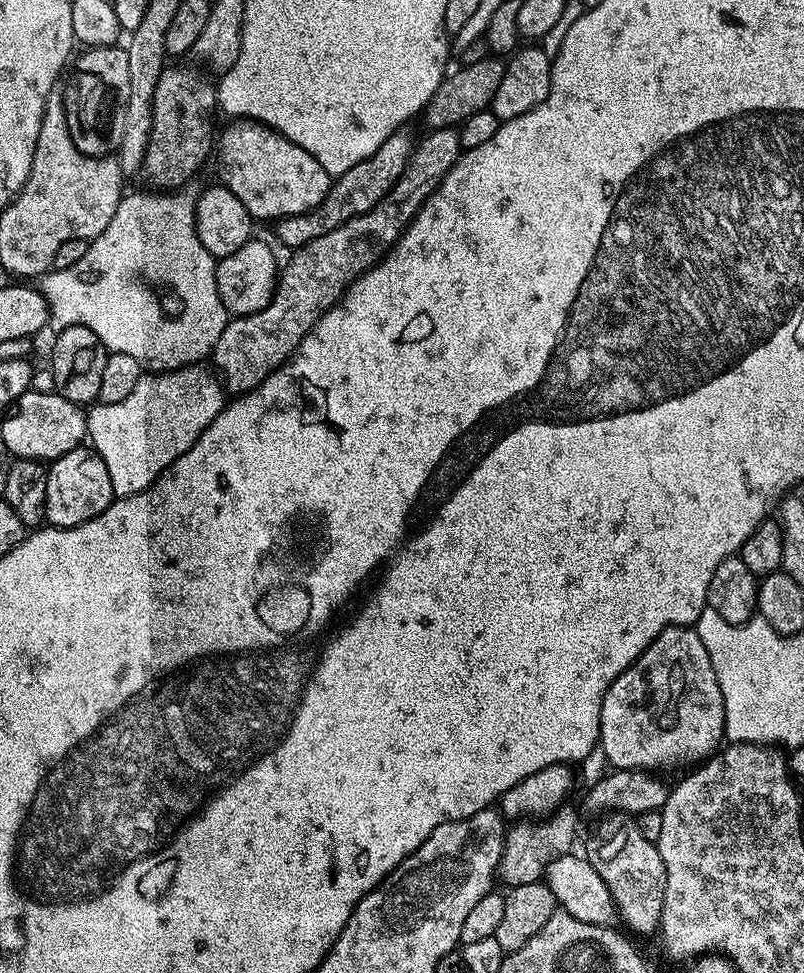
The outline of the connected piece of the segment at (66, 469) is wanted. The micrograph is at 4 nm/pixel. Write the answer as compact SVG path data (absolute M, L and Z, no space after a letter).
M81 446L62 454L62 458L51 461L47 465L46 502L44 503L44 518L51 527L73 528L106 510L113 502L112 487L110 486L110 473L106 471L106 462L91 446Z

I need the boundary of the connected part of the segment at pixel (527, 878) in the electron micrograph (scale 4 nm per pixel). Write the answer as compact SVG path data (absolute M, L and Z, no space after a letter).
M561 806L550 816L543 818L524 818L507 829L504 840L503 856L498 869L499 883L508 888L526 886L535 880L545 879L548 867L558 858L569 855L573 851L572 843L576 840L576 827L580 820L576 812L569 806Z

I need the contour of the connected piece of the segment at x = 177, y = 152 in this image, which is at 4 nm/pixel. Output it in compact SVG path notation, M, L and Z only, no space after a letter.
M165 67L154 92L154 126L150 130L150 146L142 169L149 185L160 190L176 190L184 184L214 152L212 115L218 112L218 88L196 68Z

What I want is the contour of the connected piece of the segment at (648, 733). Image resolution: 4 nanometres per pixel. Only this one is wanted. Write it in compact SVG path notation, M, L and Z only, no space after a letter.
M695 627L667 628L654 638L654 642L642 655L606 690L606 698L602 698L602 714L600 715L600 743L599 751L604 751L606 759L612 763L613 769L618 768L643 768L645 770L660 770L656 768L676 768L679 764L695 765L703 762L713 755L721 747L720 740L725 739L724 734L724 703L722 702L722 690L718 686L718 678L714 674L714 666L710 662L710 654L706 654L706 646L702 646L702 638L698 638Z

